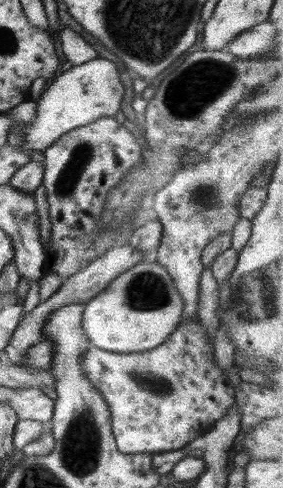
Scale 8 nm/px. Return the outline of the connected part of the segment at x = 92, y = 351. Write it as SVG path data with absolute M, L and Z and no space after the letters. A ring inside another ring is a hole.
M194 317L180 323L164 343L148 351L116 353L98 349L92 342L88 342L80 360L80 367L110 409L111 429L118 451L124 454L144 452L152 455L182 450L217 423L225 415L226 409L231 412L235 410L234 383L214 363L212 341L206 337L206 329L200 325L199 318Z

